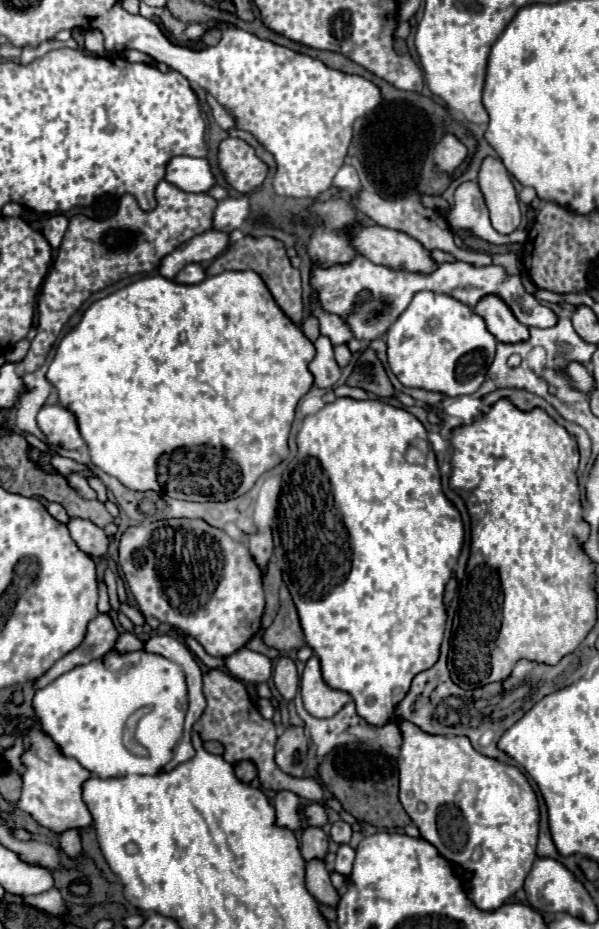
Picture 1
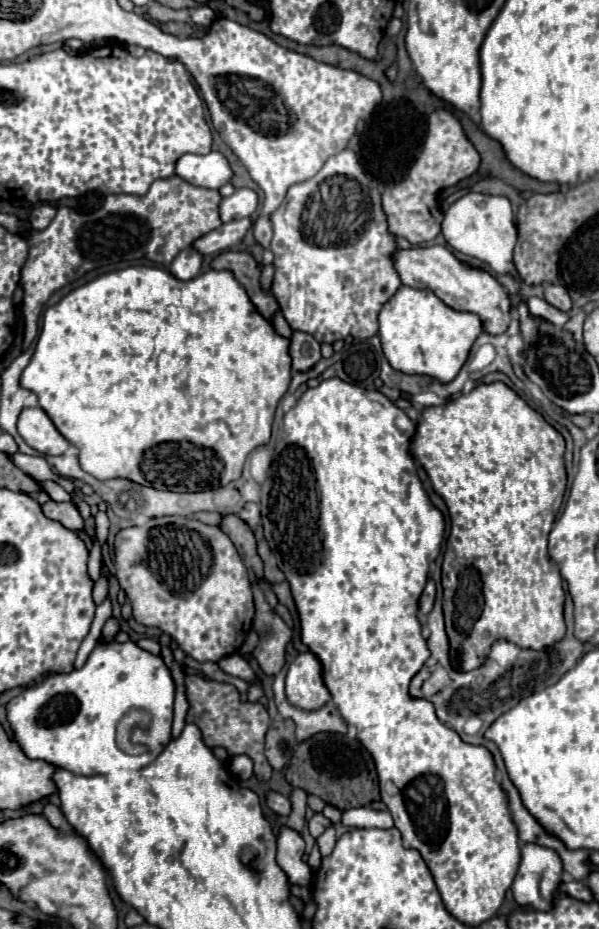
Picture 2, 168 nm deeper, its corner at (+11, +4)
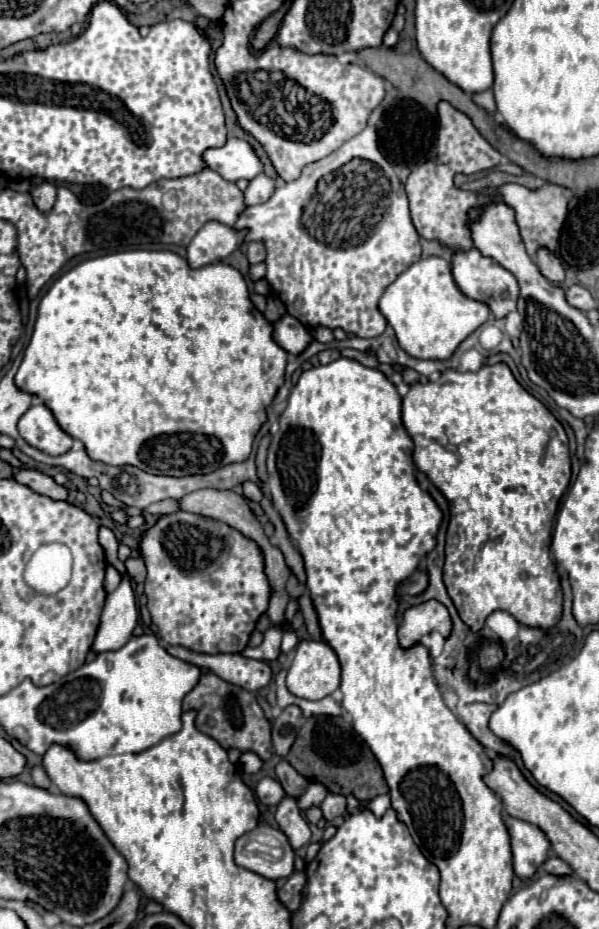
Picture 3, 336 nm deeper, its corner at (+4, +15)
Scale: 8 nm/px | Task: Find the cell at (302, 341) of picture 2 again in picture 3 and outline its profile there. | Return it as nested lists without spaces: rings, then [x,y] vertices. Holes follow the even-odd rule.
[[[288,313],[282,315],[272,327],[274,327],[274,341],[292,355],[302,353],[306,345],[312,341],[310,331],[300,321],[296,321],[296,317]]]

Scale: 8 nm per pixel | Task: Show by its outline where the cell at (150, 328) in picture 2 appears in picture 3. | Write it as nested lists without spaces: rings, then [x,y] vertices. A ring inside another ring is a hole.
[[[120,251],[104,257],[86,259],[58,277],[38,303],[38,317],[30,343],[24,351],[20,369],[14,383],[20,391],[38,395],[44,405],[52,411],[54,419],[72,439],[80,439],[86,453],[94,461],[108,465],[134,465],[146,473],[160,473],[170,477],[186,477],[198,473],[212,473],[228,463],[246,461],[252,451],[252,441],[266,421],[266,407],[272,403],[278,387],[284,383],[288,353],[276,345],[272,339],[272,325],[264,315],[252,305],[248,297],[248,287],[240,271],[224,263],[204,265],[192,269],[184,257],[172,251]]]

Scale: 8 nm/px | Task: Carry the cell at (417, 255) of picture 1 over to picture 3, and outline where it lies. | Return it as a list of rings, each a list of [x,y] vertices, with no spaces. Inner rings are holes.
[[[470,249],[466,253],[454,253],[452,255],[452,275],[454,281],[458,283],[458,287],[462,289],[464,295],[486,303],[496,319],[506,317],[508,311],[516,309],[516,301],[518,301],[518,283],[516,277],[506,271],[502,265],[498,265],[494,259],[484,257],[478,249]]]

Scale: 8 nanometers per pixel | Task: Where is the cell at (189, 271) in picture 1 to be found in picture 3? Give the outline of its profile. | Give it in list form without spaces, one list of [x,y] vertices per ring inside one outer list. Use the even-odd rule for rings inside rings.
[[[208,221],[186,247],[190,267],[198,269],[228,257],[244,243],[246,233],[246,229],[234,229],[218,221]]]

